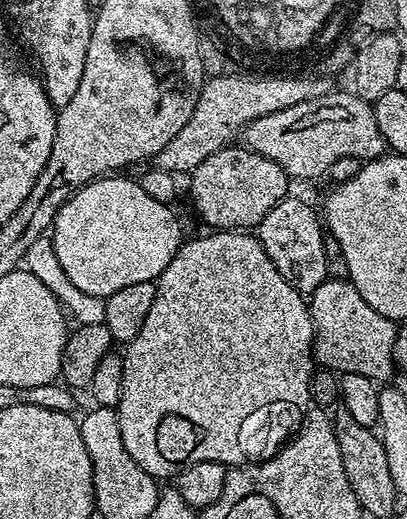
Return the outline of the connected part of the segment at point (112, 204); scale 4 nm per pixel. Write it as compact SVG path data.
M100 177L91 183L87 183L81 191L77 191L75 195L70 196L60 211L56 214L56 218L52 220L50 228L50 239L52 235L52 251L56 254L56 259L60 262L60 267L64 270L64 275L81 291L84 295L100 295L99 297L107 297L118 293L118 289L126 289L126 285L138 285L142 281L155 281L159 279L160 274L166 269L166 265L170 265L170 261L174 257L174 253L180 248L182 236L180 236L180 223L176 220L176 215L172 212L173 208L167 203L159 203L154 201L154 197L149 197L142 189L142 185L135 178L120 179L124 177Z

